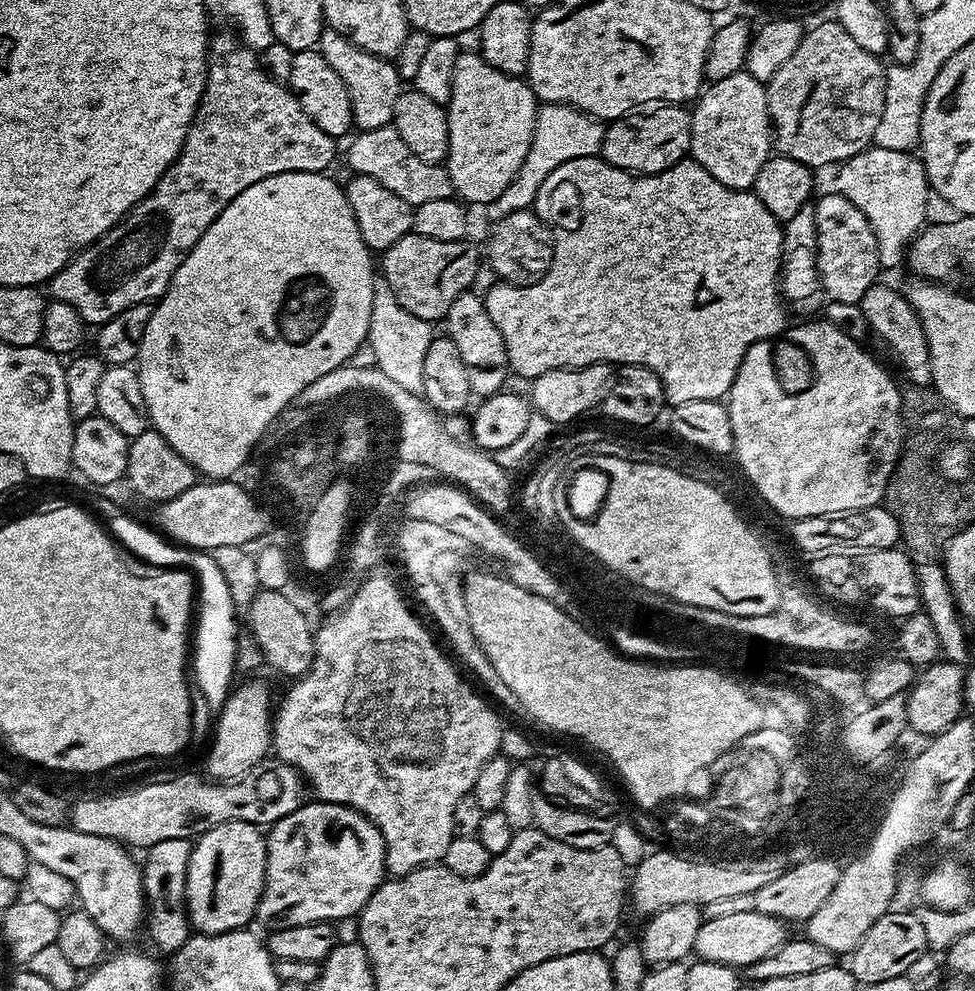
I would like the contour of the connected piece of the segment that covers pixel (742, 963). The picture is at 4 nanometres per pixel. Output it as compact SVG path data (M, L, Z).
M741 911L739 914L719 915L714 918L709 915L698 930L698 938L694 949L695 955L706 962L729 964L737 970L746 970L754 962L762 962L766 954L774 954L778 946L789 939L785 921L757 911Z

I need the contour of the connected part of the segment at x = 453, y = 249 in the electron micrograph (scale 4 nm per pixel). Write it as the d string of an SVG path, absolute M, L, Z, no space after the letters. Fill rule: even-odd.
M407 232L379 257L379 275L386 286L390 286L390 294L398 306L402 306L402 310L410 310L414 318L429 322L443 321L454 298L469 291L480 272L481 249L479 252L474 245L468 243L467 239L437 242L435 238L422 238L417 232Z

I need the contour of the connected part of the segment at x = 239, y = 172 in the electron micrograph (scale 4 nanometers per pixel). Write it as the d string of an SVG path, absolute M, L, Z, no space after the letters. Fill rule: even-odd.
M231 31L228 32L222 33L221 36L213 35L211 37L208 45L208 77L206 78L206 86L204 87L204 93L200 99L196 116L193 118L190 130L186 134L186 142L182 146L180 157L168 167L166 174L162 174L162 178L154 186L154 190L150 190L150 194L146 194L146 198L138 201L124 215L124 219L119 224L113 226L105 236L94 241L89 248L84 248L81 252L77 252L68 261L63 270L58 274L54 274L51 278L51 299L66 302L66 306L74 306L74 310L78 310L78 314L83 318L85 325L92 326L93 324L93 326L99 326L110 318L122 314L122 310L126 310L135 304L159 301L160 297L167 292L168 287L172 285L172 279L178 270L178 266L182 266L182 262L188 257L190 250L194 250L194 246L202 238L202 234L206 234L208 227L215 222L218 214L222 214L222 210L226 210L228 203L234 198L238 198L238 194L242 194L242 190L254 186L254 182L262 182L262 178L270 178L274 174L286 174L287 172L327 173L329 171L328 167L336 160L337 137L326 134L326 130L314 126L314 122L310 122L310 118L306 118L306 110L302 110L296 95L285 87L277 77L269 73L257 52L245 46L239 35L233 34Z

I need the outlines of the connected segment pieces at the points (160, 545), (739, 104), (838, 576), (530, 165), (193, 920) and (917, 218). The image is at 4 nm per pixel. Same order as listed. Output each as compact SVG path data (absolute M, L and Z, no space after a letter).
M116 508L106 509L104 520L107 531L135 559L145 564L154 564L157 568L179 566L181 569L191 570L194 573L194 580L198 585L198 619L194 624L194 652L196 648L194 684L195 687L196 684L200 687L200 696L212 714L220 713L224 709L230 689L233 687L232 671L236 668L236 615L238 615L238 609L233 604L230 590L226 586L226 578L222 578L222 570L218 570L218 566L212 561L212 557L207 551L189 550L183 546L177 546L165 539L155 527L147 528L146 525L139 524L138 521L131 520L128 516L123 516Z
M747 70L730 74L730 78L713 80L701 91L694 107L690 112L691 159L710 170L710 174L728 188L751 189L758 178L758 170L762 170L774 148L765 81L754 78Z
M899 547L858 552L855 556L817 556L811 563L812 576L816 579L817 586L832 600L845 600L848 604L865 600L870 607L877 608L888 616L896 616L895 618L911 616L921 607L913 557Z
M541 103L536 113L534 138L530 142L530 150L522 166L518 166L518 174L514 174L510 186L506 186L506 190L502 190L502 194L498 194L494 202L487 204L489 221L501 220L506 218L506 214L514 214L523 208L531 209L536 203L536 195L542 182L546 182L546 178L550 178L550 174L554 174L554 170L558 170L562 162L570 162L574 158L600 156L604 130L605 125L596 117L579 112L569 104Z
M222 822L222 826L214 826L208 832L199 833L198 839L192 844L186 874L188 923L199 935L226 934L239 928L247 929L251 925L248 923L253 923L256 907L264 889L267 853L265 833L250 822Z
M869 146L857 156L845 160L837 172L840 173L836 176L835 191L850 198L850 202L854 202L854 206L866 214L866 222L870 222L874 230L881 269L903 265L908 245L929 219L930 185L924 172L923 159L917 158L912 152Z

